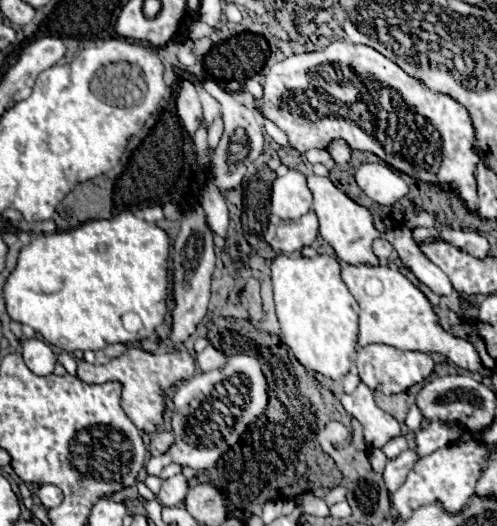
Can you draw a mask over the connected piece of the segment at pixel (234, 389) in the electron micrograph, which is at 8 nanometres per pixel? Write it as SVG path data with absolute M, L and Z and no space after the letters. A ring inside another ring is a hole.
M238 354L222 368L200 372L192 380L182 382L174 390L174 406L172 428L176 442L166 454L146 462L146 472L152 476L158 476L168 462L190 466L194 470L212 468L218 458L240 440L246 428L264 414L264 408L268 408L268 380L260 358Z

